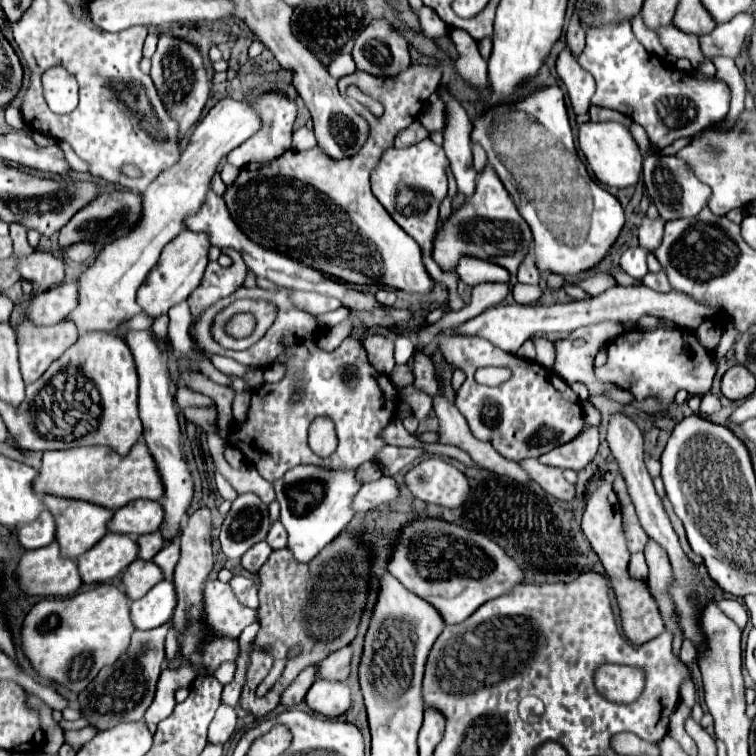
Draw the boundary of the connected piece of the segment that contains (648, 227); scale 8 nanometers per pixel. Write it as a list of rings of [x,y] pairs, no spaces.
[[[644,217],[642,225],[640,225],[640,245],[648,251],[654,251],[660,241],[662,241],[662,233],[664,233],[664,221],[662,217],[658,217],[656,221],[650,221],[648,217]]]

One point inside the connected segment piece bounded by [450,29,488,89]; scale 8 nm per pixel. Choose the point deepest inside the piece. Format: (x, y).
(470, 65)

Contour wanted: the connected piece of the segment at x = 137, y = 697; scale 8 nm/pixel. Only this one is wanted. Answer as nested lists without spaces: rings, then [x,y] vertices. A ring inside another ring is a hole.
[[[160,625],[150,631],[134,631],[130,647],[126,653],[114,663],[104,667],[96,679],[88,683],[88,687],[78,695],[78,705],[82,717],[94,727],[98,733],[104,729],[112,729],[118,721],[140,721],[146,709],[150,707],[160,671],[164,667],[164,637],[168,625]]]

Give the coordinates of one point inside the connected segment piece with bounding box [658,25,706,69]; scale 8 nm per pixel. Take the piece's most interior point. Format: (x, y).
(679, 44)

